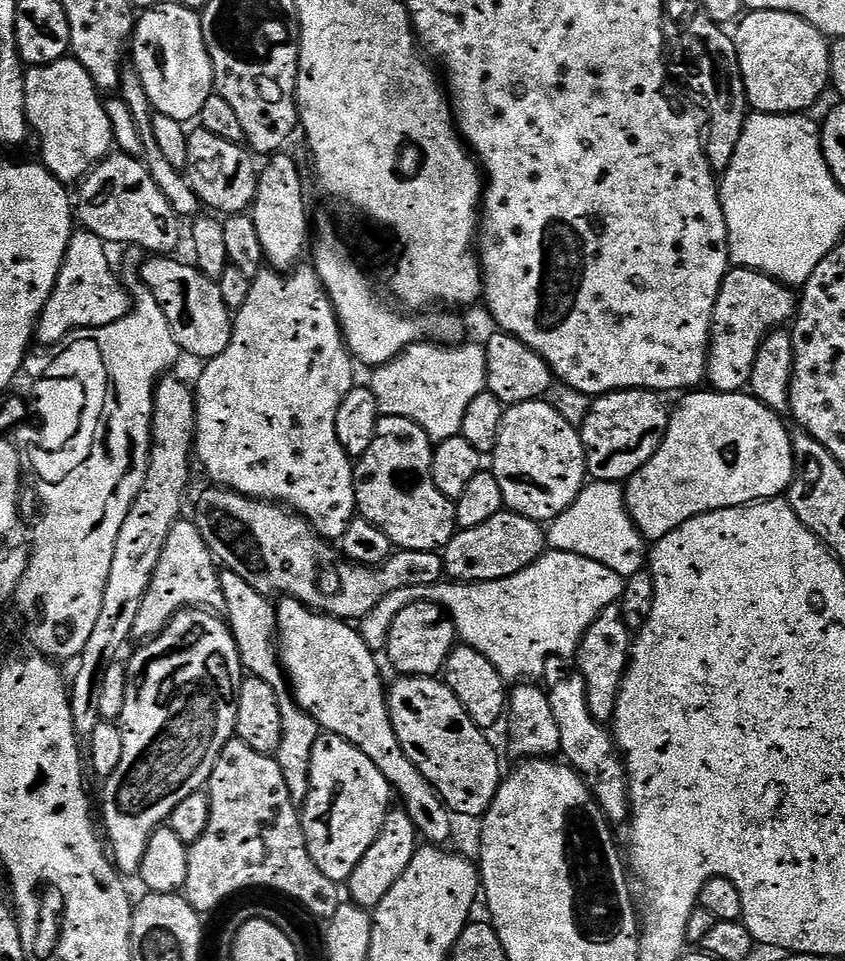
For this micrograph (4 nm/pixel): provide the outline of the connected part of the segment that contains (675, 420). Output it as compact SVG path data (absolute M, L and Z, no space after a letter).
M692 390L680 404L677 412L668 418L668 429L658 450L623 485L624 501L630 518L645 541L666 538L678 526L714 510L742 508L762 500L783 497L792 484L796 469L792 453L792 432L783 424L781 413L772 412L747 391L717 392Z

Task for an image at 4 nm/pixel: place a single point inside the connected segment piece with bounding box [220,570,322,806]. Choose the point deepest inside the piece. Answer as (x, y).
(251, 618)

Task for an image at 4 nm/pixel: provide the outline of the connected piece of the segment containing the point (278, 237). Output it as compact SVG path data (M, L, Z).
M273 154L263 161L259 169L260 181L250 215L262 241L264 259L269 269L277 272L291 272L301 263L304 247L309 247L308 200L304 197L304 176L292 156Z

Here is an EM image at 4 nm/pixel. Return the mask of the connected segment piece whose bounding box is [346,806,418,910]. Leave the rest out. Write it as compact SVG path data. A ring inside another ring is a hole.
M403 806L396 807L393 807L388 817L384 819L378 838L374 838L374 846L370 846L366 854L362 854L362 862L354 866L354 874L350 874L350 878L346 881L346 892L348 888L349 894L352 895L349 896L351 903L369 910L377 908L382 898L390 894L394 882L398 882L398 878L406 874L406 866L410 866L418 847L418 833L414 822L408 817L407 809Z

